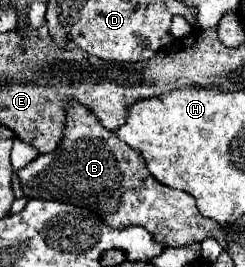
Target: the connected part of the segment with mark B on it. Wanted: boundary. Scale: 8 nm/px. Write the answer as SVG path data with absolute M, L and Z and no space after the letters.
M78 102L70 104L66 134L60 146L50 154L40 154L28 166L20 168L16 176L20 178L26 198L60 200L88 208L110 228L142 226L162 246L178 248L212 236L226 248L224 228L218 222L204 218L188 192L156 182L140 154L118 140L114 132L106 130L96 116L92 116L92 112Z

